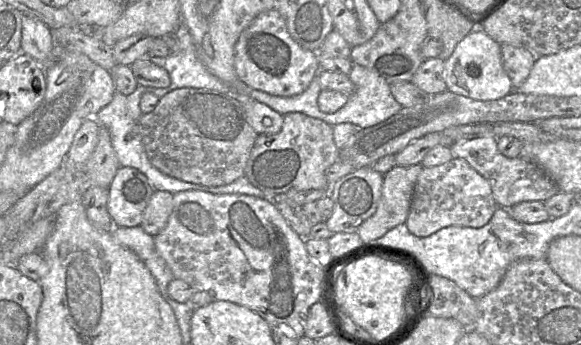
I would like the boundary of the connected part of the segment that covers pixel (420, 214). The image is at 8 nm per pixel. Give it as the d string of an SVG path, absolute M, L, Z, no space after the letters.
M462 158L425 168L414 187L405 222L416 237L425 238L448 226L480 228L486 225L497 209L489 182Z

